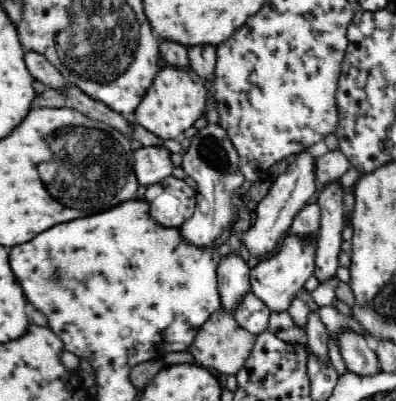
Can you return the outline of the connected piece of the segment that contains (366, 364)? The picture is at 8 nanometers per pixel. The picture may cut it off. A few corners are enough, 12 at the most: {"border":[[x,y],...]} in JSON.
{"border":[[341,329],[337,345],[346,369],[359,376],[380,372],[373,344]]}

